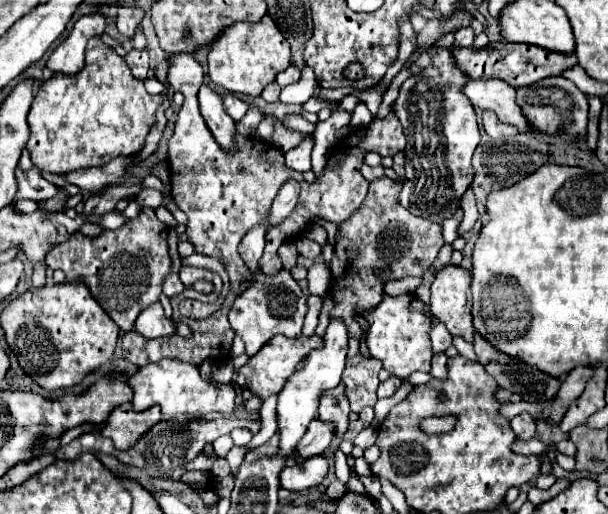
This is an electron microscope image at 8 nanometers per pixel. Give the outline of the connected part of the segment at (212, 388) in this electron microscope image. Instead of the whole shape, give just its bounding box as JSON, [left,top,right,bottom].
[128,359,236,423]

